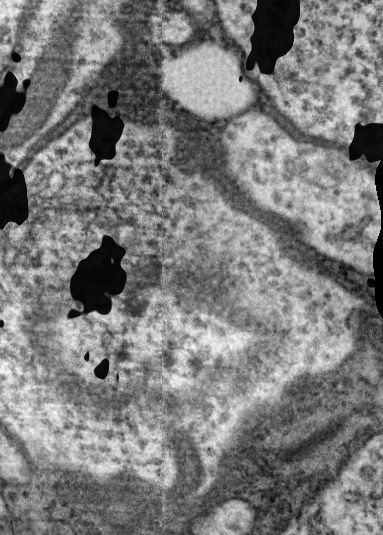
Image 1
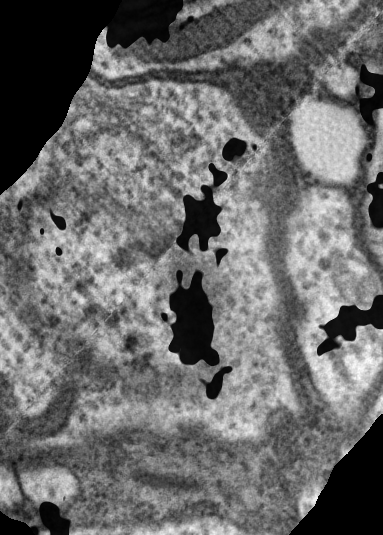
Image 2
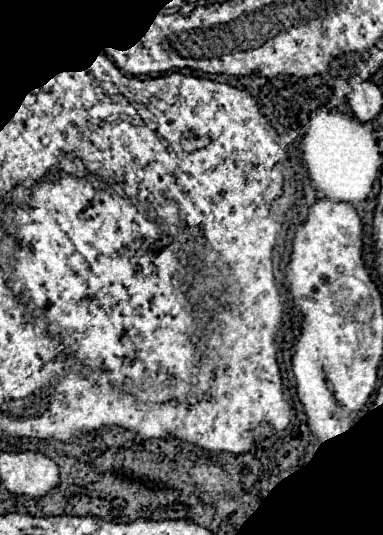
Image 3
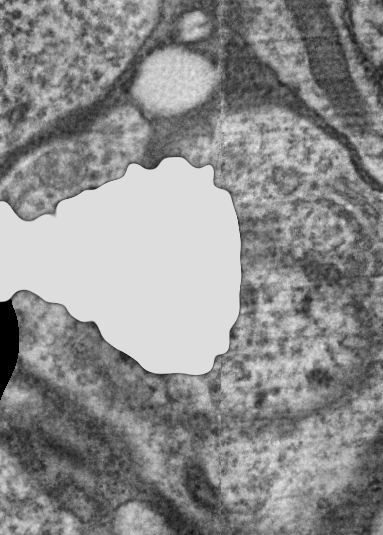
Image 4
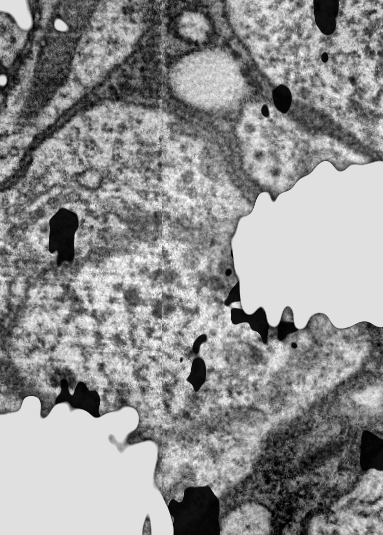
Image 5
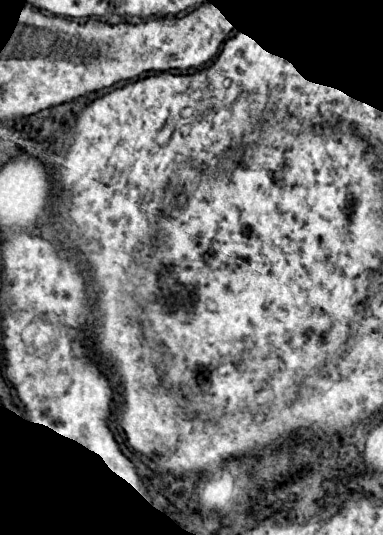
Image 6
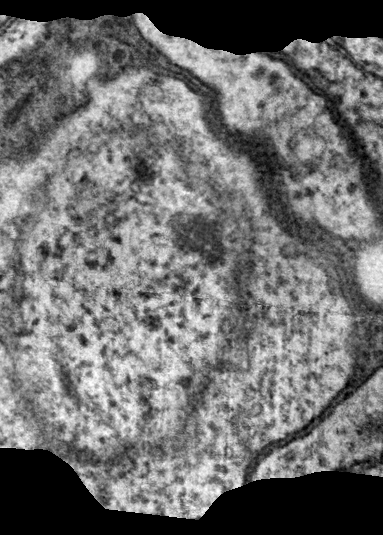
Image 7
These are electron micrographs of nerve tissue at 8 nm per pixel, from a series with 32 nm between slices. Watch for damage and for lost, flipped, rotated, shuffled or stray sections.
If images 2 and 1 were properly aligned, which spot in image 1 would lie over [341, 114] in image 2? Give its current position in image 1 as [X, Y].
[200, 53]

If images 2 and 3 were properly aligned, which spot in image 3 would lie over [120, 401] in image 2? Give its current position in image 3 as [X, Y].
[106, 392]

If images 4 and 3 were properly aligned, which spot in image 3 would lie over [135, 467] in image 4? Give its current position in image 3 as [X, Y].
[80, 443]

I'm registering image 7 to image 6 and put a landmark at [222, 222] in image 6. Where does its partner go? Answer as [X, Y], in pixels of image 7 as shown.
[181, 321]

